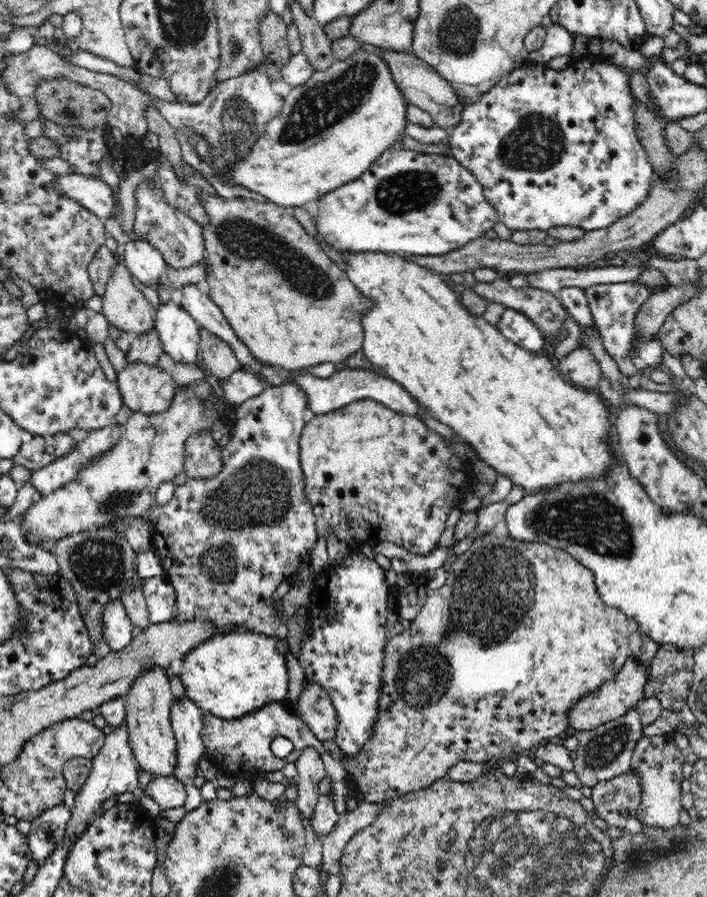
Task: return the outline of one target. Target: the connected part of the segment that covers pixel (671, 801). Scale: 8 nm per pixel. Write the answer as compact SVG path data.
M674 732L661 736L640 737L636 742L633 752L630 773L636 773L640 777L640 789L642 789L642 800L637 810L638 820L662 830L672 830L678 825L678 814L682 810L682 767L684 756L682 750L674 743Z

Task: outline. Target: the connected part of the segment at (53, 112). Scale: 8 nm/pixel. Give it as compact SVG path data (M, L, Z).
M68 78L40 82L33 96L37 100L40 114L58 126L75 126L82 130L90 130L105 124L106 117L111 111L110 99L102 91L77 84L72 80L68 81Z

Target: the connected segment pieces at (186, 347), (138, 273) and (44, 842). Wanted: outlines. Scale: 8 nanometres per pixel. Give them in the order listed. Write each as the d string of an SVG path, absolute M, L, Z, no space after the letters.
M166 302L155 312L154 324L164 352L176 362L195 364L200 351L200 329L181 305Z
M137 239L127 242L123 249L130 274L147 287L158 285L168 265L162 253L148 241Z
M63 803L48 808L31 821L27 839L32 858L38 865L44 864L47 858L52 856L56 846L62 842L68 820L70 809Z

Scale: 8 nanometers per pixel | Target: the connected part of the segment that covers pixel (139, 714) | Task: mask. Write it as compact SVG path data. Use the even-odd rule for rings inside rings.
M152 666L144 674L140 674L132 683L132 688L125 695L128 725L128 744L132 746L133 756L136 758L140 771L150 772L151 776L173 776L176 769L176 739L171 725L171 704L175 699L170 691L170 682L164 668Z

